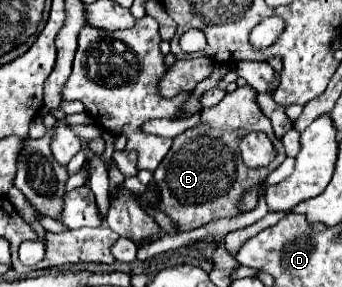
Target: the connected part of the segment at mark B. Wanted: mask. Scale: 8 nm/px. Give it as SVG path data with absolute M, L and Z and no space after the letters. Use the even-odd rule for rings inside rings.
M250 85L238 87L236 91L226 93L218 105L202 109L200 121L174 137L170 151L154 171L154 185L160 191L160 202L153 208L168 213L178 225L178 231L192 231L218 217L234 217L238 215L236 205L242 193L266 179L284 159L282 141L276 139L270 119L260 111L256 91ZM254 131L268 135L274 143L276 157L266 167L250 169L238 155L238 139Z

